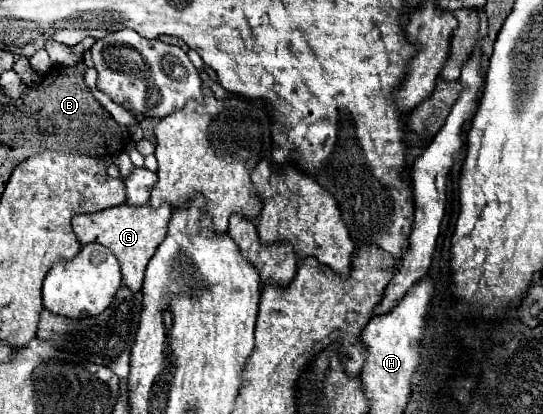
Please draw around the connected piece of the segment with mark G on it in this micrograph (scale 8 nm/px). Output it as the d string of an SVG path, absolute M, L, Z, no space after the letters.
M118 205L110 207L98 213L88 213L88 215L74 215L72 219L72 229L74 235L78 237L80 247L86 247L90 243L100 243L108 247L114 257L120 263L122 269L122 283L130 287L130 291L140 291L142 281L144 281L144 269L148 261L152 259L156 247L164 241L166 231L168 231L168 221L172 217L172 207L162 205L158 209L152 209L150 205L140 205L140 207L130 207L130 205Z

